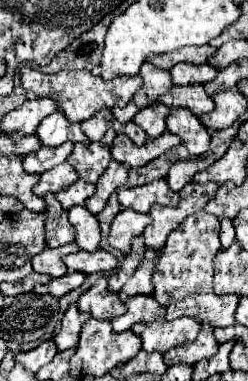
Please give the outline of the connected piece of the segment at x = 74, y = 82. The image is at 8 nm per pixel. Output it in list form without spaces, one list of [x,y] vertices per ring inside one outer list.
[[[30,67],[20,69],[20,81],[22,81],[22,87],[26,91],[32,91],[36,97],[52,97],[54,101],[58,101],[60,111],[64,111],[64,115],[70,121],[78,121],[78,123],[84,119],[90,119],[100,109],[124,107],[142,85],[140,75],[116,77],[112,81],[104,81],[100,75],[94,75],[92,71],[60,71],[56,75],[48,75]]]

